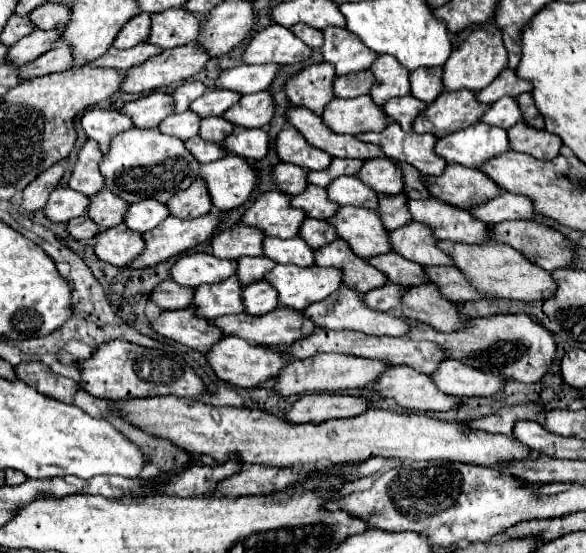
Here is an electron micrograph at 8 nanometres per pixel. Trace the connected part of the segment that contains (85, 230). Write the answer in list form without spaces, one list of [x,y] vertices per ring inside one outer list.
[[[86,217],[68,221],[68,233],[78,241],[88,241],[88,239],[92,239],[92,235],[98,235],[100,231],[102,229],[96,227],[96,223],[92,223],[92,219],[86,219]]]

